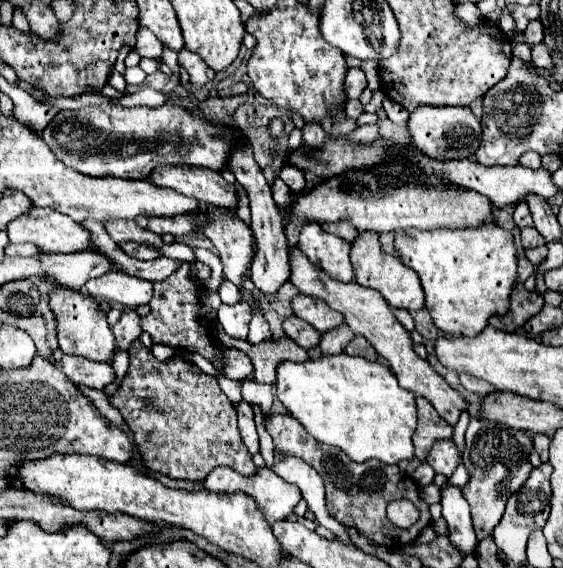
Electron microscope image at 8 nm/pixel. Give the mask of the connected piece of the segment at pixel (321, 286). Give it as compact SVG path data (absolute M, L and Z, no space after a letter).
M293 248L291 250L291 282L299 288L301 294L307 294L307 296L313 296L313 298L321 298L325 300L331 308L339 310L343 316L345 316L345 322L347 326L359 334L359 336L365 336L371 346L375 348L375 352L379 356L383 356L393 374L397 376L399 380L399 386L405 388L405 390L411 390L415 394L421 394L425 396L433 408L437 410L437 414L441 418L445 418L451 426L457 424L459 420L459 412L465 410L465 400L459 392L455 392L431 366L427 360L419 358L413 350L413 340L409 336L409 332L397 324L397 318L393 316L387 300L377 292L377 290L371 290L371 288L365 288L365 286L359 286L357 282L339 282L339 280L333 280L329 278L325 272L321 272L317 266L313 266L303 252L299 252L299 248Z

